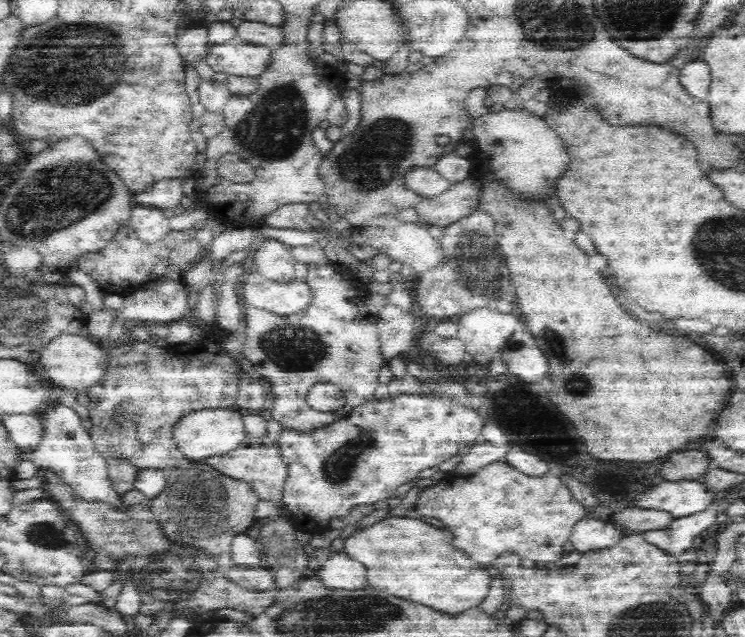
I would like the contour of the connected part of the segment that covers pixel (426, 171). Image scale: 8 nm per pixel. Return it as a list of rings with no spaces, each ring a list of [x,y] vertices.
[[[417,166],[404,173],[404,184],[422,196],[436,196],[446,192],[451,182],[435,168]]]

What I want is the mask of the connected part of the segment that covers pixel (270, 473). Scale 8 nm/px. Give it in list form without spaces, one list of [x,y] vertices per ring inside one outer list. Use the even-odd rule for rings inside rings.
[[[267,434],[253,437],[244,435],[236,448],[227,452],[224,456],[213,456],[204,462],[234,480],[249,484],[258,501],[270,500],[270,502],[276,502],[280,499],[288,476],[288,467],[283,461],[277,443]]]

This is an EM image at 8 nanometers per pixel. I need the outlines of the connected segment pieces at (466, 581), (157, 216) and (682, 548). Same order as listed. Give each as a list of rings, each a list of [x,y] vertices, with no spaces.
[[[415,515],[391,516],[374,522],[364,528],[356,529],[344,540],[342,553],[348,558],[362,564],[366,570],[366,584],[376,590],[386,590],[394,596],[404,596],[408,600],[416,600],[420,604],[432,604],[432,608],[444,608],[444,612],[459,613],[472,605],[482,604],[488,594],[488,576],[484,572],[472,572],[468,568],[468,560],[464,560],[462,552],[456,552],[450,546],[448,532],[434,528]]]
[[[135,205],[127,222],[138,238],[148,244],[162,240],[170,231],[168,224],[169,218],[164,216],[162,210],[150,205]]]
[[[723,493],[716,497],[706,510],[687,517],[672,518],[664,528],[646,531],[642,536],[648,542],[680,558],[686,550],[693,548],[694,538],[716,522],[717,505],[725,499],[726,493]]]

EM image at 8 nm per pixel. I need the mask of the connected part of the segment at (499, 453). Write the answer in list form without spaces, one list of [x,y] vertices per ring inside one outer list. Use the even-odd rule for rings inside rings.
[[[487,441],[476,443],[468,448],[466,454],[462,455],[460,463],[453,471],[457,476],[470,476],[484,465],[503,461],[505,452],[504,446],[494,446]]]

